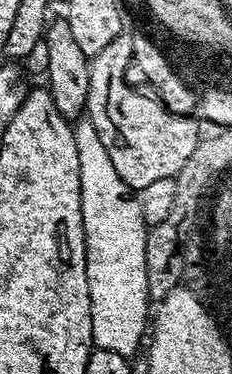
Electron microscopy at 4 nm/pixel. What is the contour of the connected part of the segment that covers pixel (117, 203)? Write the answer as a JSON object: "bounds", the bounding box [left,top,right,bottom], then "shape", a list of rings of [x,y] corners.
{"bounds":[74,118,152,357],"shape":[[[89,118],[77,120],[74,140],[80,157],[82,224],[86,234],[86,276],[94,345],[97,349],[112,349],[112,353],[132,357],[138,353],[141,343],[143,346],[148,316],[152,311],[148,273],[144,265],[148,228],[140,213],[137,194],[124,182],[120,173],[116,173],[108,149],[104,149],[104,141],[100,141],[100,133],[96,133]]]}

